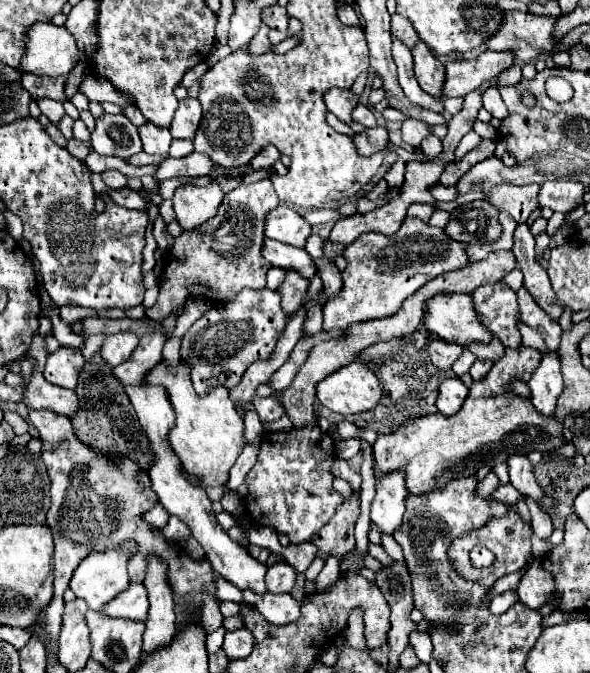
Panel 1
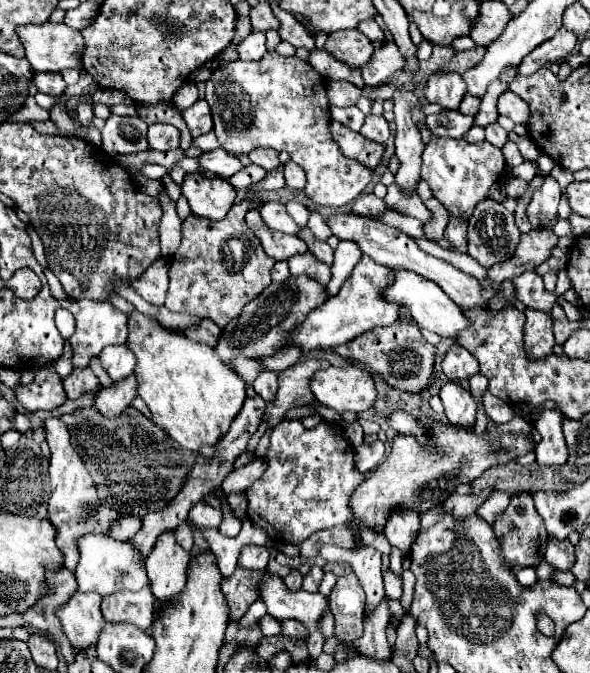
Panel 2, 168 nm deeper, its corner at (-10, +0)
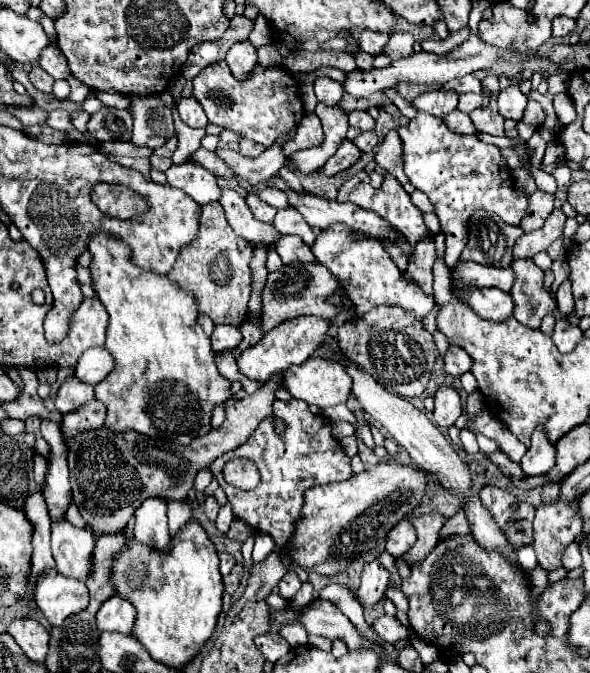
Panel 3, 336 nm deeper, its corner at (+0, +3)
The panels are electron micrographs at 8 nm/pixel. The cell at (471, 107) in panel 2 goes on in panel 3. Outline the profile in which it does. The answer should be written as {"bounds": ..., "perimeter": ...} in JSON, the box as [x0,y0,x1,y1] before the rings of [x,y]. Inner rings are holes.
{"bounds":[459,95,483,113],"perimeter":[[[461,95],[459,97],[459,111],[471,113],[473,109],[481,107],[481,103],[483,103],[483,97],[481,95]]]}

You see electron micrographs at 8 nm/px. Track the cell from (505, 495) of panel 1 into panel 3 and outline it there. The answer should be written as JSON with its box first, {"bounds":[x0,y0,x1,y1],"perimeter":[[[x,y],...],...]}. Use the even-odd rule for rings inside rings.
{"bounds":[439,513,469,541],"perimeter":[[[455,513],[451,519],[447,519],[447,523],[441,527],[441,533],[439,533],[439,541],[451,537],[451,535],[467,535],[469,533],[469,525],[465,523],[465,513]]]}

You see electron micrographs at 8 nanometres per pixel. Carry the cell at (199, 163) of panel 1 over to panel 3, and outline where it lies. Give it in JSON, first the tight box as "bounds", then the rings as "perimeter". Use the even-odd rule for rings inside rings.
{"bounds":[215,143,287,185],"perimeter":[[[279,143],[267,147],[267,149],[265,149],[259,157],[255,157],[255,159],[243,157],[243,155],[239,155],[237,151],[227,149],[227,147],[219,147],[215,153],[217,153],[229,167],[233,167],[239,177],[247,179],[251,185],[259,185],[261,181],[271,179],[273,175],[279,173],[279,169],[281,169],[281,167],[285,165],[285,161],[287,161],[287,155],[283,153],[283,147],[281,147]]]}

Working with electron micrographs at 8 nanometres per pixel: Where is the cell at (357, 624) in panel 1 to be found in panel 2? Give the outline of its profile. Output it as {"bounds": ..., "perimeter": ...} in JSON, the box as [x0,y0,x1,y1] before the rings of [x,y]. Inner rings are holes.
{"bounds":[319,546,385,622],"perimeter":[[[323,546],[319,554],[325,560],[345,562],[351,566],[351,572],[357,576],[357,580],[361,582],[365,596],[367,596],[367,604],[365,604],[365,612],[363,612],[363,622],[367,622],[371,612],[385,598],[383,576],[381,576],[381,554],[369,546],[359,546],[353,550],[345,550],[339,546]]]}

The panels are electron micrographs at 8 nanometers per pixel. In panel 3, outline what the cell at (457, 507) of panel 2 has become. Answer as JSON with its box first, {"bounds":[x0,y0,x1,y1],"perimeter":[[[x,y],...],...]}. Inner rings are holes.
{"bounds":[403,511,447,567],"perimeter":[[[435,511],[433,513],[425,513],[425,515],[413,519],[413,527],[417,529],[417,543],[413,545],[413,549],[409,549],[409,553],[403,555],[403,561],[409,567],[413,563],[423,561],[431,553],[431,549],[437,545],[437,535],[439,535],[439,529],[443,527],[445,521],[447,519],[437,515]]]}

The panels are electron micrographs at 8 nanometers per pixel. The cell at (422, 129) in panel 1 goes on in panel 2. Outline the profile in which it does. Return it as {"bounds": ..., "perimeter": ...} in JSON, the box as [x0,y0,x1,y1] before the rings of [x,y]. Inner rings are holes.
{"bounds":[425,110,473,138],"perimeter":[[[441,110],[439,114],[427,116],[425,124],[435,136],[461,138],[473,126],[473,116],[465,116],[457,110]]]}

